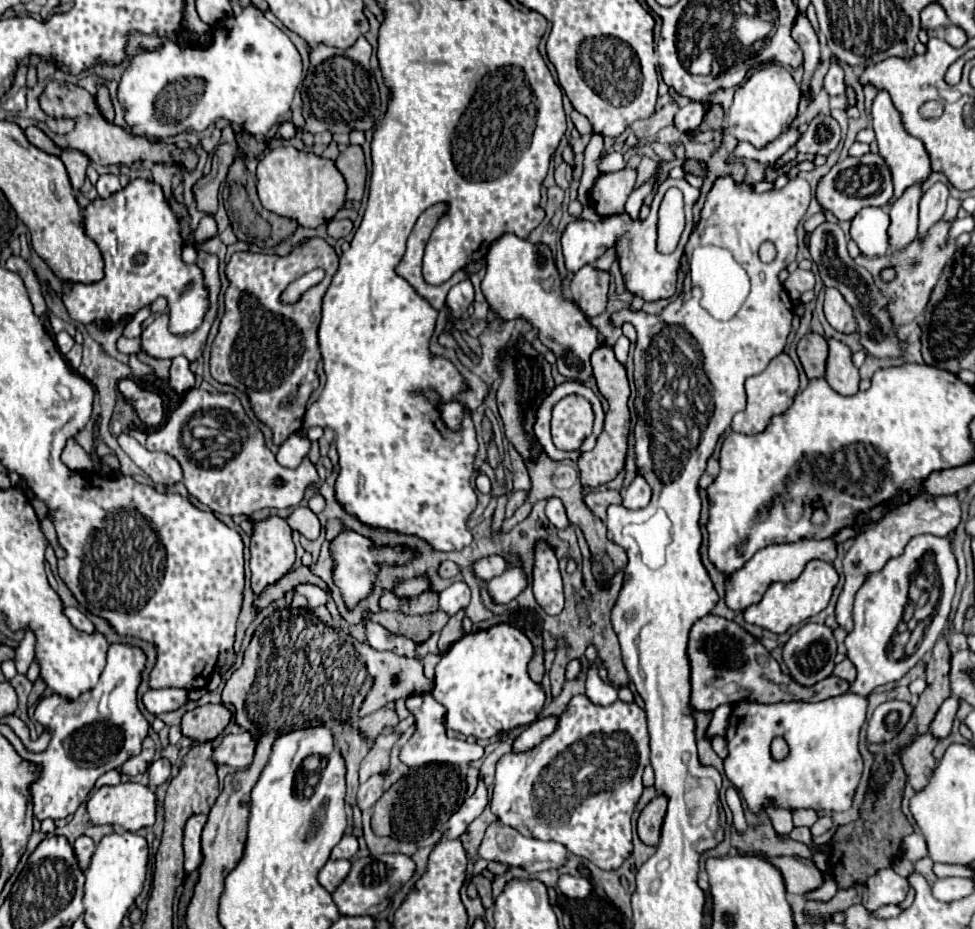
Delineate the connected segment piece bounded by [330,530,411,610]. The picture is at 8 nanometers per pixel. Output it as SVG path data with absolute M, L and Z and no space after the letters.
M344 530L340 532L332 542L330 542L330 556L332 556L332 580L342 592L342 600L348 606L348 610L354 610L364 598L368 598L374 592L376 586L376 574L380 564L390 563L402 565L406 563L411 553L403 548L386 548L378 546L372 538L366 538L354 530Z

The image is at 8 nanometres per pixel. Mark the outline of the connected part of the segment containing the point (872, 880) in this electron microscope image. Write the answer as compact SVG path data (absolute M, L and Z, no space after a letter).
M892 868L880 870L866 880L862 904L866 910L876 910L884 904L900 904L908 894L908 880Z

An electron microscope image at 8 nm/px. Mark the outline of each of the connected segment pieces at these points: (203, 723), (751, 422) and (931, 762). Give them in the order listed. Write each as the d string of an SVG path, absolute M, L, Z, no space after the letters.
M206 704L187 711L180 728L184 736L196 742L212 742L232 720L232 712L224 704Z
M780 354L766 366L764 372L756 374L756 376L750 376L746 380L748 404L742 412L738 412L734 416L732 430L740 432L740 434L762 432L774 414L782 414L792 404L796 392L798 392L798 370L796 370L796 366L794 366L794 362L790 360L788 354Z
M928 732L926 736L918 736L904 752L902 752L902 764L908 774L908 782L912 788L924 790L930 782L930 776L936 768L936 760L932 758L934 750L934 736Z

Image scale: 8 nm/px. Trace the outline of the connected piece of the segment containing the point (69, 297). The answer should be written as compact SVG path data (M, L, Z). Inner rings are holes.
M134 178L128 182L128 186L124 186L120 192L114 192L108 198L94 198L84 210L82 210L82 218L84 218L84 232L88 238L92 238L96 242L96 246L102 252L102 260L104 260L104 278L92 284L82 284L82 282L64 282L62 284L62 302L68 310L68 316L80 324L104 324L104 326L112 326L118 324L122 318L126 316L134 316L140 308L152 304L158 296L164 296L168 300L168 312L170 312L170 332L176 336L188 336L190 332L198 330L208 308L210 308L210 300L206 294L206 306L196 306L200 300L200 304L204 304L204 292L200 288L200 284L204 286L204 274L196 264L186 264L182 260L182 246L184 240L180 236L180 216L174 214L174 210L168 206L166 196L160 188L160 184L152 182L152 180L144 180L144 178ZM188 282L194 282L194 288L190 292L186 292Z

